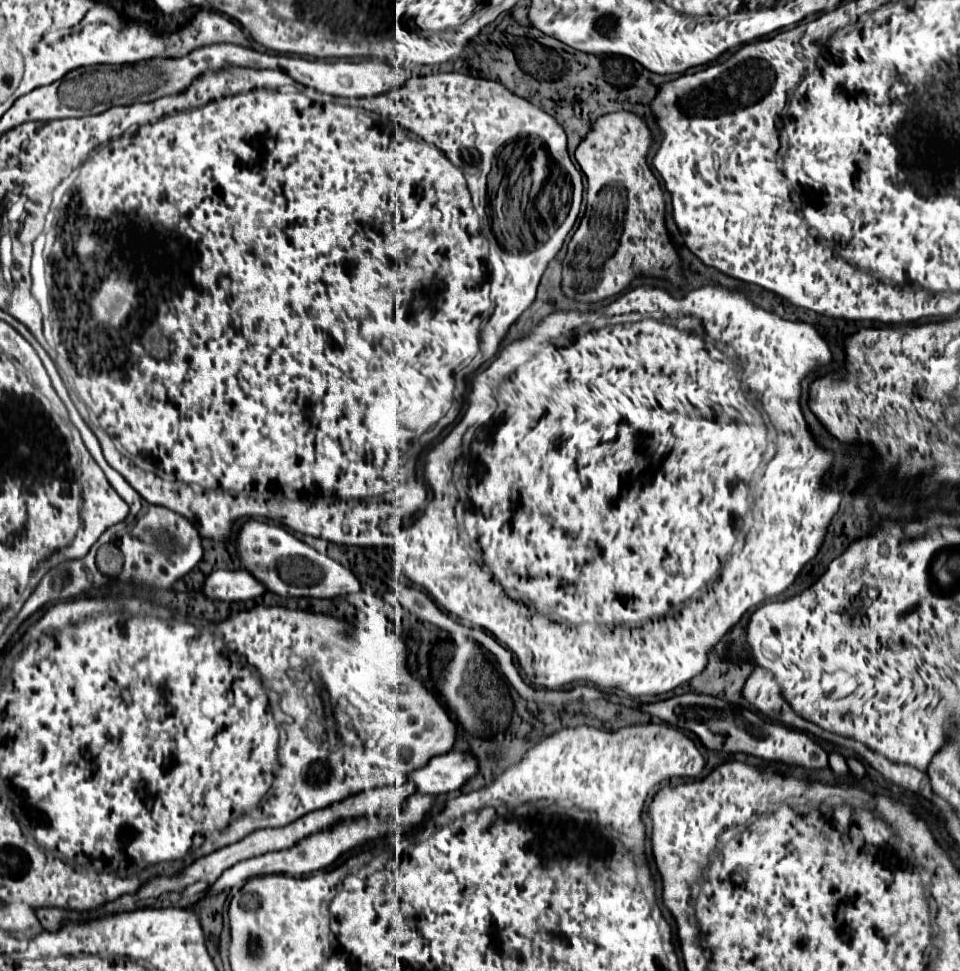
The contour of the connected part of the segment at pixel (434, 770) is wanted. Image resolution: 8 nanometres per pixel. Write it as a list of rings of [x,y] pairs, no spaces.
[[[449,751],[449,753],[443,753],[443,755],[437,755],[433,757],[423,769],[417,769],[413,773],[409,773],[409,779],[417,793],[423,793],[423,795],[441,795],[441,793],[453,793],[457,791],[469,777],[475,775],[475,757],[471,757],[469,753],[461,753],[461,751]]]

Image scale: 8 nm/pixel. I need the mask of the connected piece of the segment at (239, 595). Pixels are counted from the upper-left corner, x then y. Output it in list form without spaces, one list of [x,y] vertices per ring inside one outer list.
[[[237,569],[237,571],[213,571],[205,583],[203,583],[203,595],[207,599],[217,599],[217,601],[249,601],[265,593],[263,585],[255,581],[247,571]]]

